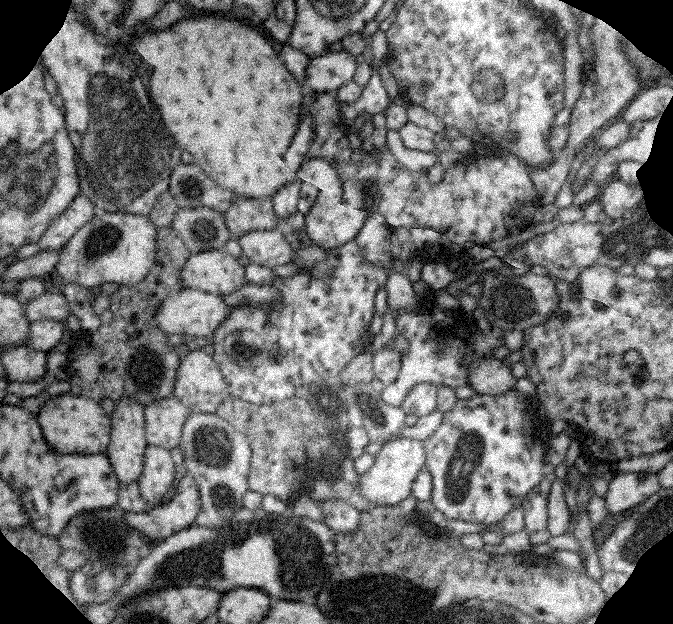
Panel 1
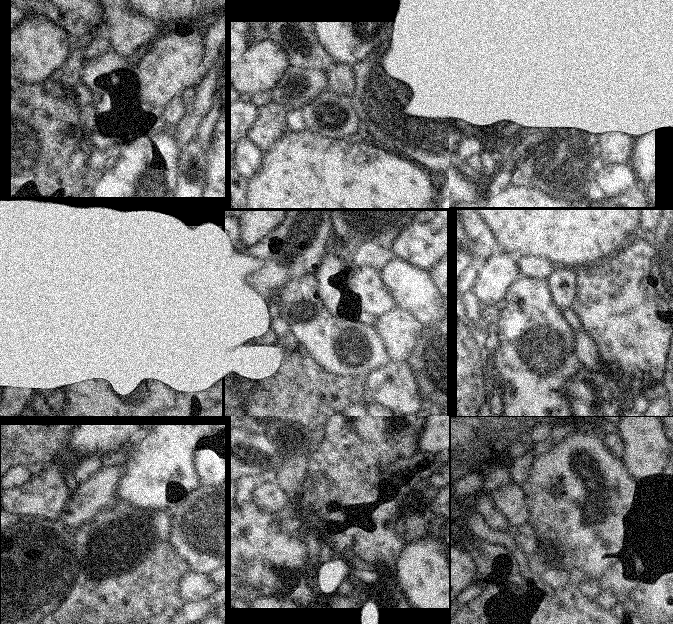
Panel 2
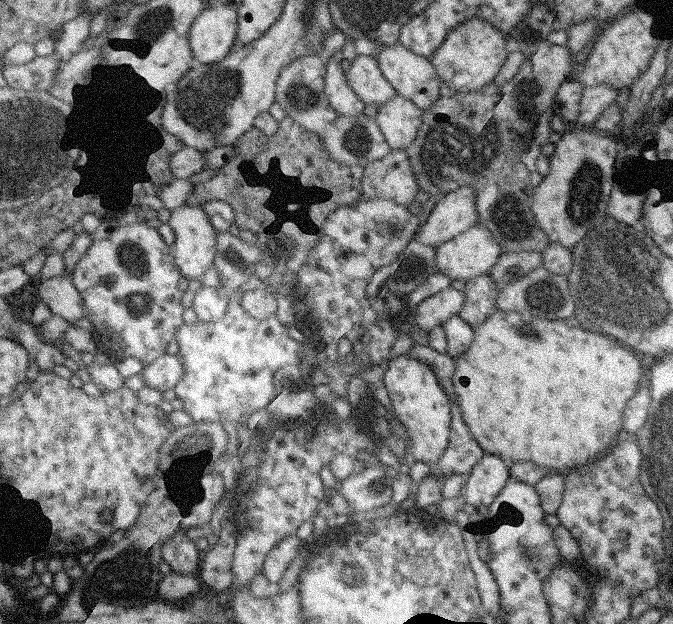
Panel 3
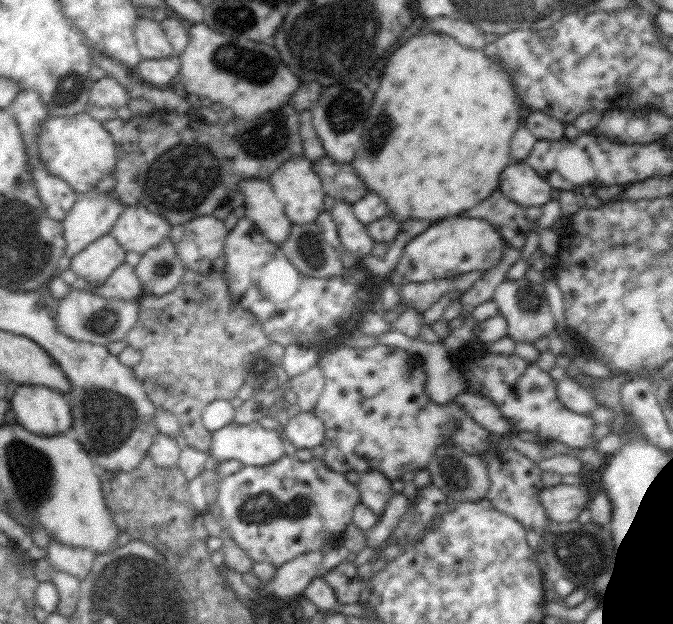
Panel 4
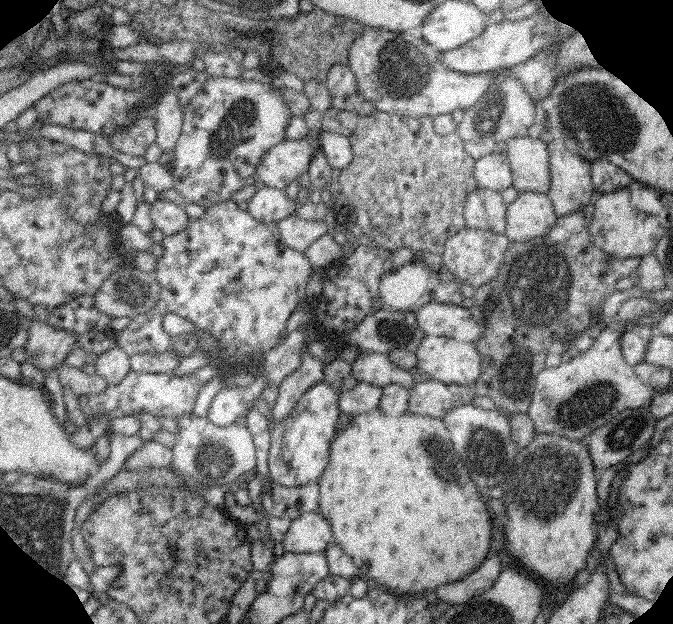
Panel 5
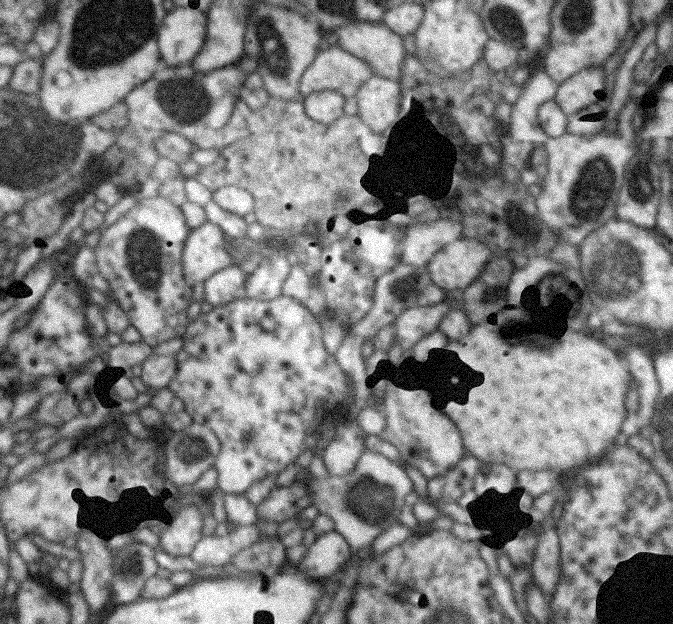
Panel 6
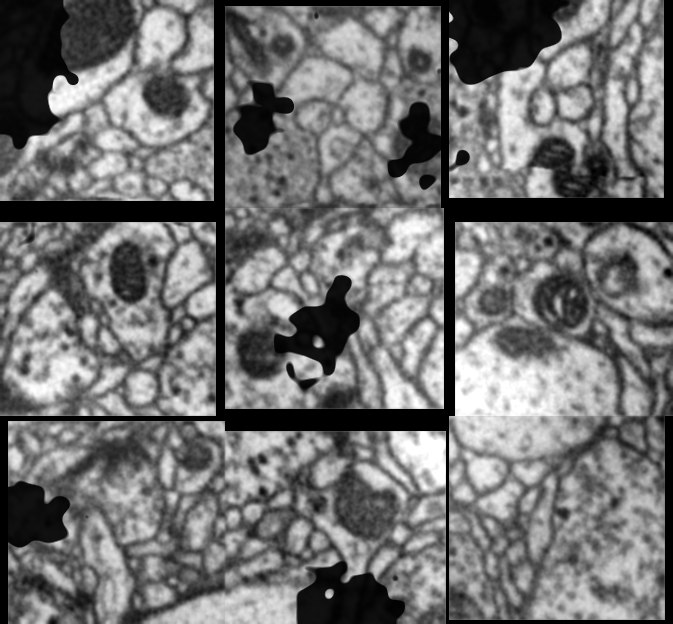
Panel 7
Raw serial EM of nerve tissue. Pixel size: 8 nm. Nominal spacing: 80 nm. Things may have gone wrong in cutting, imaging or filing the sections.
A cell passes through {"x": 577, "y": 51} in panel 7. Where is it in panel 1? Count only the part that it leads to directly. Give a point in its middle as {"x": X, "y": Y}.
{"x": 52, "y": 305}

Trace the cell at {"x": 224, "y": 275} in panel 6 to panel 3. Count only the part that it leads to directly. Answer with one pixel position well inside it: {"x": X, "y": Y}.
{"x": 210, "y": 304}

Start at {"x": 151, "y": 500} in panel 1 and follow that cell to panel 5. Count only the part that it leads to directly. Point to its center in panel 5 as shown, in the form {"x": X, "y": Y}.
{"x": 529, "y": 159}

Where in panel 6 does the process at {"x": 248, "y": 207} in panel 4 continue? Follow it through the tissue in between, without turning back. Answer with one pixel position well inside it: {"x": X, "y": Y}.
{"x": 422, "y": 241}

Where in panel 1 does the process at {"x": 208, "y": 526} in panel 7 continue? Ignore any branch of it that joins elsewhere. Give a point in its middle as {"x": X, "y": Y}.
{"x": 616, "y": 195}

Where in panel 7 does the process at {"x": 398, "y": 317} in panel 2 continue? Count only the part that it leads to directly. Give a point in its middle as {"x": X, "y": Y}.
{"x": 365, "y": 103}

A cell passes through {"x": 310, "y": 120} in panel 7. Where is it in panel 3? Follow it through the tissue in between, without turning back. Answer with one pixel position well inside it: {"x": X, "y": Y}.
{"x": 344, "y": 100}

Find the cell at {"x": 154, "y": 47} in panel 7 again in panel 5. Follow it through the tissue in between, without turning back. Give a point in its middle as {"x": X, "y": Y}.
{"x": 454, "y": 24}

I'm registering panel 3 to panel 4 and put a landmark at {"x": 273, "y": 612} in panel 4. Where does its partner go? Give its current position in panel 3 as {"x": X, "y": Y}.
{"x": 24, "y": 284}

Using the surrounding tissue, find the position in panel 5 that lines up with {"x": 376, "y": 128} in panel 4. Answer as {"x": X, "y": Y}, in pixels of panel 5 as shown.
{"x": 447, "y": 464}

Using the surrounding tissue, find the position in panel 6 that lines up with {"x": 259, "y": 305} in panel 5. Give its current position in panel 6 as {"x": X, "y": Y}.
{"x": 295, "y": 364}

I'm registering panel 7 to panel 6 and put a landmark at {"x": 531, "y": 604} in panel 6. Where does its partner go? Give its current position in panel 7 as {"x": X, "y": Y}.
{"x": 526, "y": 595}

